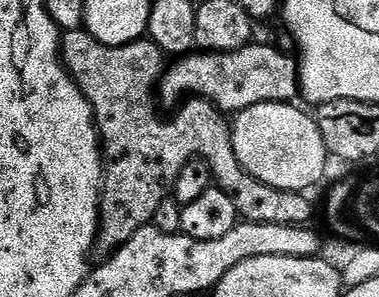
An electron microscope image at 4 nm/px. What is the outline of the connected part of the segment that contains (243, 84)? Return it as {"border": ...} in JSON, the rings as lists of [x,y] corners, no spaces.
{"border":[[[260,42],[234,52],[194,51],[174,59],[173,65],[170,63],[164,69],[159,81],[160,103],[177,106],[186,98],[200,98],[209,100],[226,114],[236,114],[256,104],[296,101],[299,96],[299,64],[290,56]]]}

